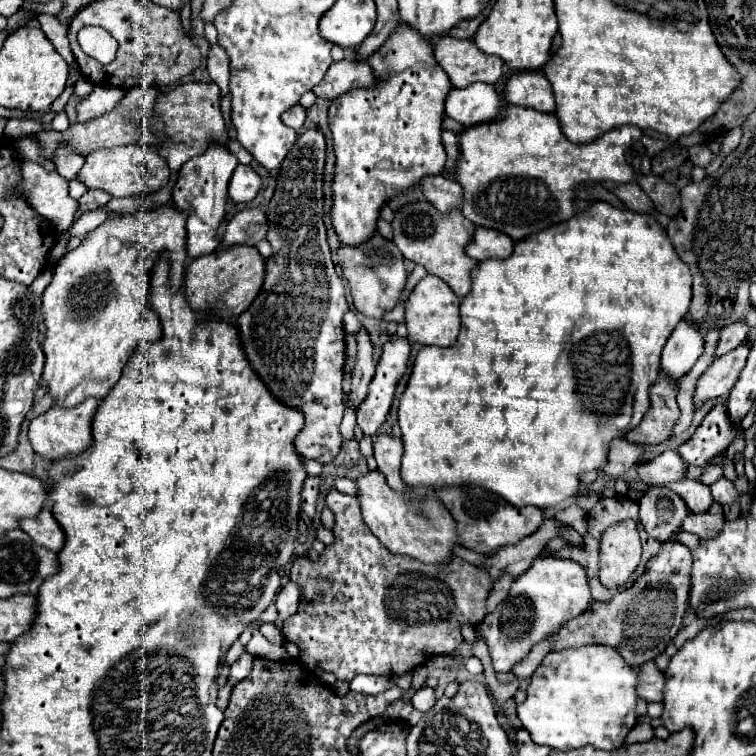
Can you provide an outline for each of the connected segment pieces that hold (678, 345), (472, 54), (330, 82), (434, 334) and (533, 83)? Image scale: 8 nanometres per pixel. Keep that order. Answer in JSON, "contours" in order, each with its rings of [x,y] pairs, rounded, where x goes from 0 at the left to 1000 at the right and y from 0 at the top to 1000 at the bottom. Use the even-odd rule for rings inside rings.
{"contours":[[[[910,418],[902,421],[876,463],[876,489],[894,503],[902,500],[931,466],[931,455],[931,439]]],[[[585,48],[574,58],[574,77],[595,101],[601,116],[616,116],[627,108],[653,111],[667,98],[667,79],[630,66],[624,53]]],[[[450,79],[439,82],[434,95],[429,98],[426,108],[413,116],[421,130],[442,132],[466,116],[492,116],[500,106],[492,101],[492,90],[481,82],[471,79]]],[[[566,362],[558,368],[550,381],[542,386],[537,397],[537,431],[540,450],[553,455],[574,455],[574,458],[598,458],[608,439],[608,394],[593,381],[587,370]]],[[[717,93],[683,95],[667,116],[667,132],[672,138],[706,143],[714,148],[733,148],[735,146],[730,114],[725,111],[725,103],[720,101]]]]}

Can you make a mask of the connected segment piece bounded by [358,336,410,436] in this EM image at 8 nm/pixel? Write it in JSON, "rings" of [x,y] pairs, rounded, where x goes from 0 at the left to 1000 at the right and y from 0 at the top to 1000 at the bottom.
{"rings":[[[519,444],[511,455],[508,455],[508,463],[505,463],[505,474],[497,484],[497,495],[495,500],[489,503],[489,511],[487,511],[487,524],[479,529],[479,534],[474,537],[474,563],[476,569],[481,571],[481,577],[497,577],[500,574],[500,566],[511,558],[511,550],[516,545],[516,537],[519,537],[519,529],[521,529],[521,519],[524,519],[524,508],[526,503],[532,500],[532,495],[537,492],[537,484],[540,484],[540,474],[542,474],[542,452],[537,447],[526,447],[526,444]]]}

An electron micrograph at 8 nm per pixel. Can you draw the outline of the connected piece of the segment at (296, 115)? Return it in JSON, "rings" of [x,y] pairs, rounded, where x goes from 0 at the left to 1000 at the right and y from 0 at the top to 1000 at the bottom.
{"rings":[[[392,138],[381,148],[376,148],[373,156],[376,156],[378,167],[384,167],[384,169],[389,169],[394,175],[402,167],[402,159],[405,159],[405,143],[397,140],[397,138]]]}

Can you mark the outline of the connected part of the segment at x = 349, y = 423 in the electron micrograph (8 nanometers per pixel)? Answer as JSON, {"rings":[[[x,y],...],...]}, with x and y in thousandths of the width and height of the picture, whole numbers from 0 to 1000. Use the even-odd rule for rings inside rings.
{"rings":[[[458,534],[458,545],[455,545],[455,556],[450,563],[452,579],[463,582],[468,577],[468,566],[471,566],[471,542],[466,540],[466,534]]]}

